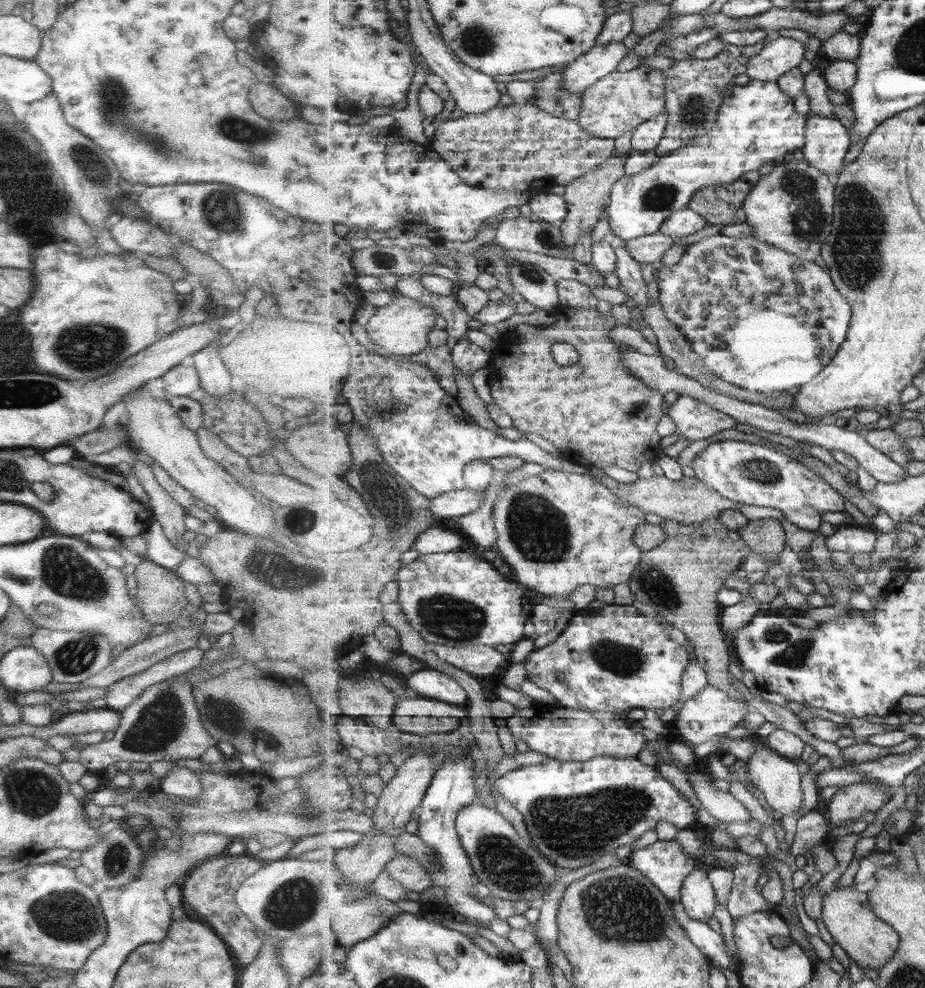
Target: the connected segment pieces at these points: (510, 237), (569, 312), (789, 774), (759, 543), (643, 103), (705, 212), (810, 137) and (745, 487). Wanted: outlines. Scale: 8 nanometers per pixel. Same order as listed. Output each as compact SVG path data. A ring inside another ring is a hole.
M527 216L501 219L495 236L495 243L507 250L527 250L564 259L569 254L561 224L531 222Z
M559 304L552 314L556 316L556 321L550 325L536 326L541 330L540 333L519 335L512 330L497 340L493 350L494 359L488 368L491 370L489 382L494 402L513 417L515 428L547 439L570 461L600 469L617 465L638 472L644 462L655 461L661 454L659 442L662 436L658 427L663 417L663 393L628 371L629 367L623 359L627 346L609 341L609 332L617 326L617 320L610 312L601 314L597 308L571 308ZM556 342L566 342L575 347L580 355L575 366L561 366L555 362L551 351Z
M751 734L749 739L758 748L753 754L753 759L747 762L752 783L764 795L771 809L781 813L782 816L797 814L801 810L801 806L805 804L805 794L803 794L803 788L801 788L803 786L801 778L804 775L799 772L797 762L781 756L779 752L769 747L766 739L760 738L756 734Z
M767 517L755 519L738 531L755 553L777 553L779 555L787 544L784 524L777 519Z
M647 65L630 71L615 71L598 80L582 94L578 121L593 136L619 138L634 131L640 124L657 118L667 107L666 72Z
M757 169L746 172L735 183L706 186L693 195L688 207L701 214L710 225L746 223L744 202L761 177Z
M807 115L806 141L802 148L803 158L821 173L836 177L847 166L845 158L849 154L849 144L851 144L852 134L849 130L835 118L819 115Z
M724 440L710 443L691 462L695 476L735 503L777 508L805 530L818 531L824 512L845 511L845 498L799 459L761 444Z

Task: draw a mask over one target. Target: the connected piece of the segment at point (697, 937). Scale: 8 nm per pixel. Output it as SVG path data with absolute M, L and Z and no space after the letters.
M681 901L674 902L676 917L692 938L692 941L708 956L712 964L719 968L730 969L732 963L730 954L726 949L723 934L715 932L706 922L699 922L689 918Z

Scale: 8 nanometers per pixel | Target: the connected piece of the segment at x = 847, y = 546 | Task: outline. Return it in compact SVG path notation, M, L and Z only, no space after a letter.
M858 524L840 525L836 531L825 538L825 544L829 551L841 550L850 556L854 554L874 554L877 544L877 534L873 528L867 528Z

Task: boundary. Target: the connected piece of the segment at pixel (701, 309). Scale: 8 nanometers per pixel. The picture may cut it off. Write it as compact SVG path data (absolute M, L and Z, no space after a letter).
M723 235L703 238L700 242L691 245L679 264L671 267L661 265L656 273L660 292L659 301L663 305L668 319L683 332L689 342L692 342L694 351L703 358L709 370L741 388L753 392L774 393L789 390L793 386L802 387L820 375L821 371L836 359L837 352L841 350L841 344L847 340L847 330L851 326L851 304L841 294L841 290L837 289L835 280L829 276L828 269L825 267L823 270L821 266L817 266L813 262L799 259L799 257L789 254L781 248L767 245L753 236L745 237L742 240Z

